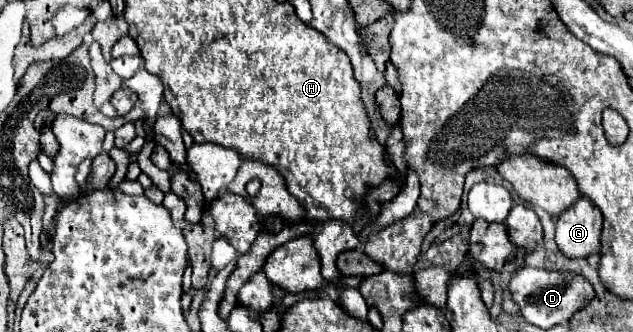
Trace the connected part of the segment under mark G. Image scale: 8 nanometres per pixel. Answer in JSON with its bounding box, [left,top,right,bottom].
[556,198,602,258]

